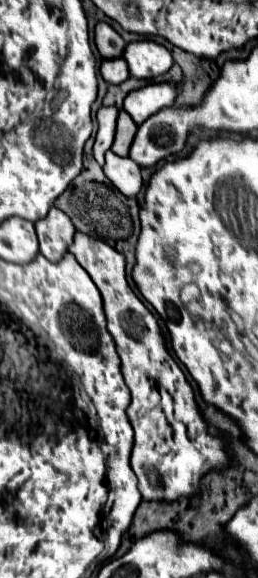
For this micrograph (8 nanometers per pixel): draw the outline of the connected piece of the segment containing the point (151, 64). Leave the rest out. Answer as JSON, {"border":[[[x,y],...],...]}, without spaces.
{"border":[[[133,41],[125,47],[123,59],[129,65],[129,75],[135,79],[153,79],[171,69],[171,53],[153,41]]]}

